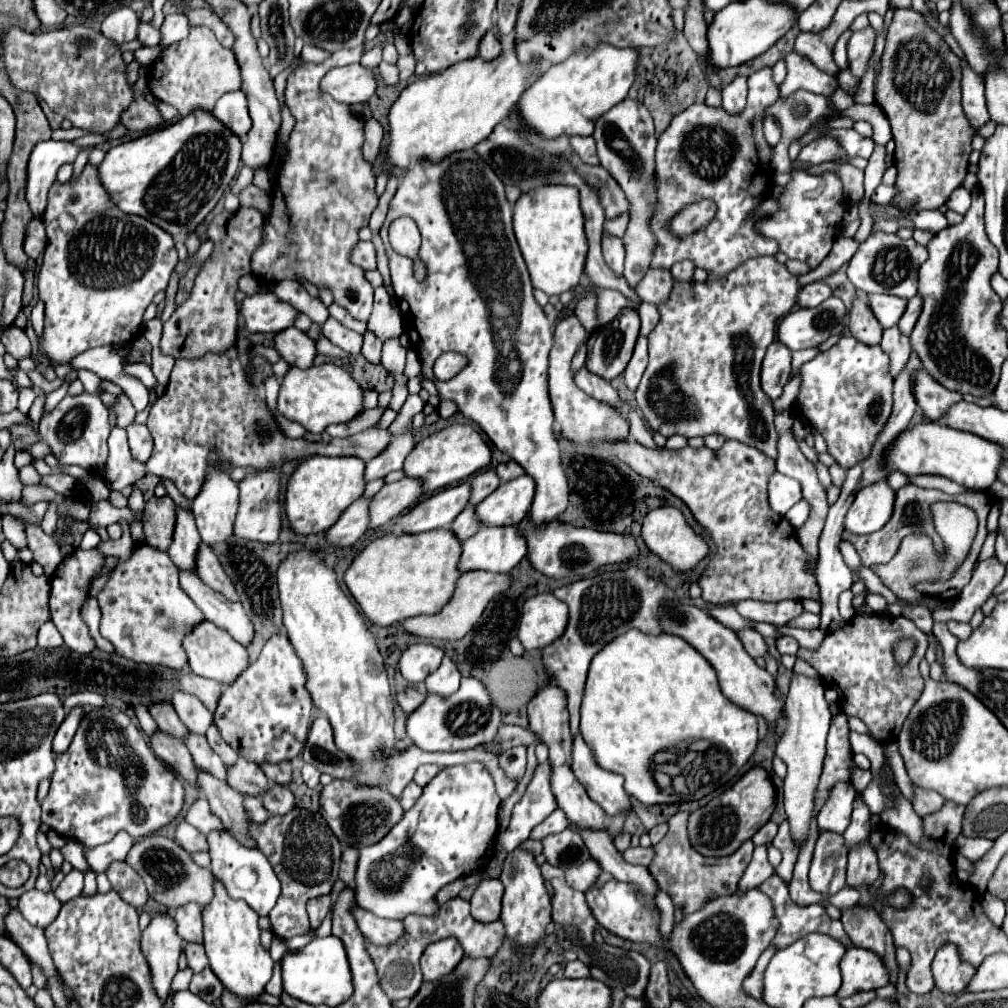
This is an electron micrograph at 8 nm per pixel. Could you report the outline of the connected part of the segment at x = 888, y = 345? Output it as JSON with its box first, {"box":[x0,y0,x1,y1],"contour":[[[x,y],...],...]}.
{"box":[880,327,912,379],"contour":[[[890,327],[890,329],[884,329],[880,347],[890,357],[890,375],[896,379],[902,373],[902,367],[906,367],[910,359],[910,353],[912,353],[910,341],[896,327]]]}

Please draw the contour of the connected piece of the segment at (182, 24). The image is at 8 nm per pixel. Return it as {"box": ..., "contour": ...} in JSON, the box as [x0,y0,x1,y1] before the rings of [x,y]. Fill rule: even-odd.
{"box":[160,13,190,46],"contour":[[[175,13],[167,15],[160,28],[160,46],[167,46],[188,36],[190,24],[185,14]]]}

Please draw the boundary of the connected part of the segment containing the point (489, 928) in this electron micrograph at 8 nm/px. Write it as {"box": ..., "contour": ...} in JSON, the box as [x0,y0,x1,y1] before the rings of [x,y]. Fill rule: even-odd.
{"box":[368,897,504,999],"contour":[[[460,897],[448,901],[442,905],[440,913],[434,917],[418,917],[418,915],[410,915],[404,919],[404,927],[406,927],[406,935],[396,941],[390,947],[372,947],[368,945],[368,953],[374,959],[374,965],[378,969],[378,977],[380,977],[380,985],[384,989],[384,993],[392,999],[404,999],[404,997],[412,997],[420,985],[422,985],[422,973],[420,973],[420,957],[424,953],[424,949],[440,939],[446,937],[454,937],[458,939],[458,943],[464,949],[466,957],[492,957],[502,939],[504,939],[504,927],[500,921],[494,923],[478,923],[472,915],[470,915],[470,903],[462,901]]]}

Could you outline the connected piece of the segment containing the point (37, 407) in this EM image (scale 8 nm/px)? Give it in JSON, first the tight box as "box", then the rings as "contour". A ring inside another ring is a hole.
{"box":[28,393,45,435],"contour":[[[45,393],[38,394],[28,413],[33,422],[32,428],[37,435],[39,435],[39,422],[44,412],[45,399]]]}

